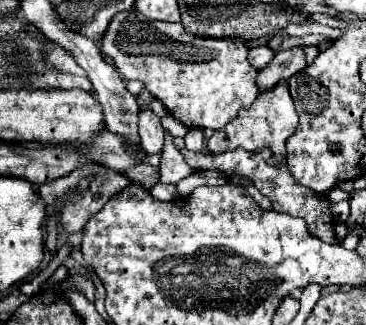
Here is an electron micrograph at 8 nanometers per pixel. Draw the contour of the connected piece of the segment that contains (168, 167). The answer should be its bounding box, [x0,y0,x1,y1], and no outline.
[159,134,193,184]

